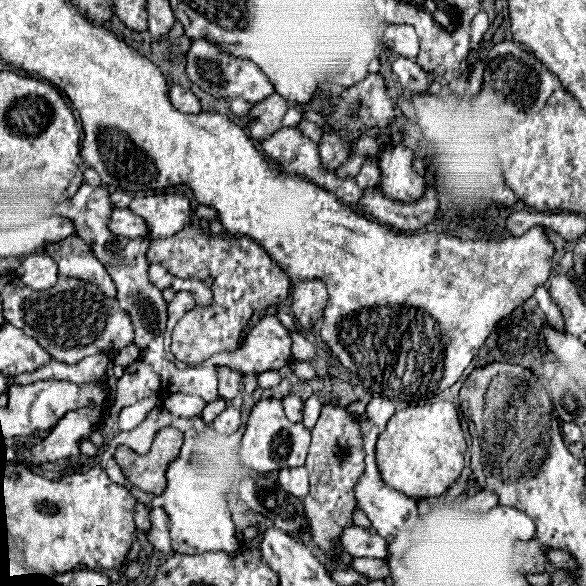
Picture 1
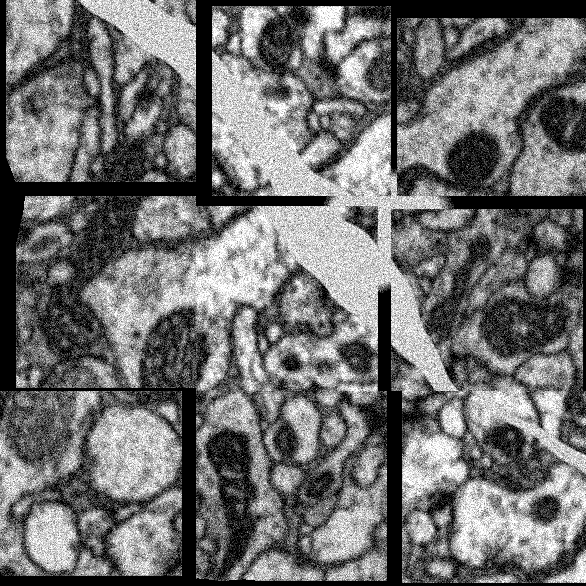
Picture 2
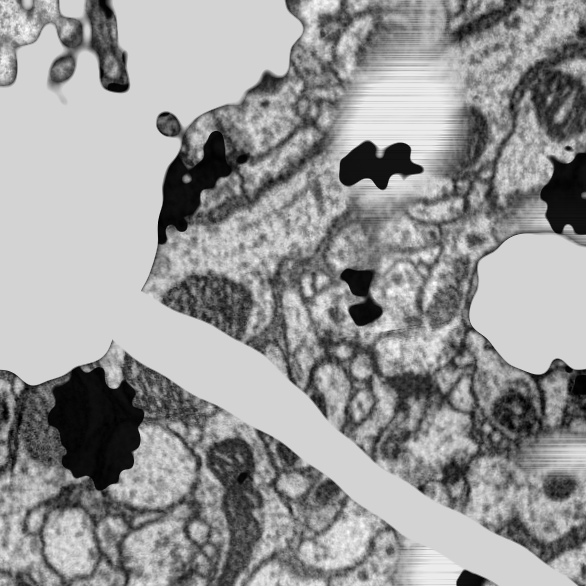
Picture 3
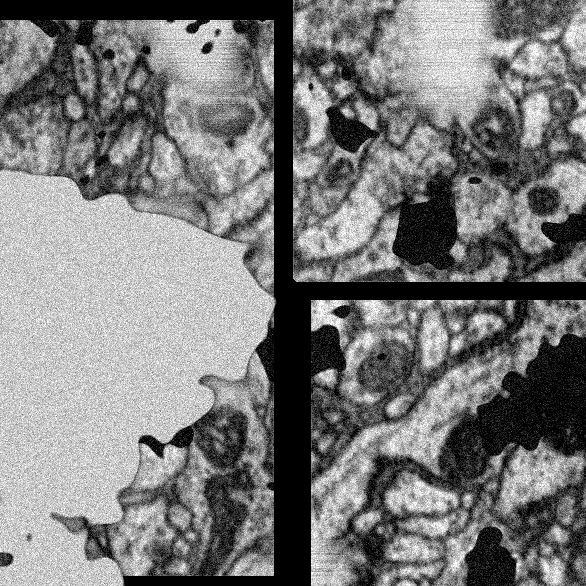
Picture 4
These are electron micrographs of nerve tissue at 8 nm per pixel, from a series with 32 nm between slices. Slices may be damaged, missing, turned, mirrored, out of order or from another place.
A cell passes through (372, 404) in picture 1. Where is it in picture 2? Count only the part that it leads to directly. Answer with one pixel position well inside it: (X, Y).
(170, 410)

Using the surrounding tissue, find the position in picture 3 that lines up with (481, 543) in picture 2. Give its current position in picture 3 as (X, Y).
(495, 518)

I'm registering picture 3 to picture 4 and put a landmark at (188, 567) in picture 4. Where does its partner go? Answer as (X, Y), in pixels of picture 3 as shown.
(204, 582)

